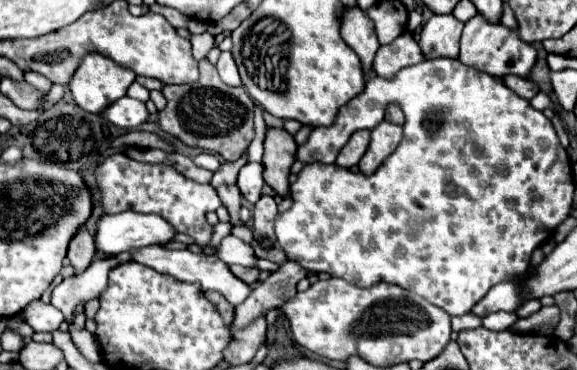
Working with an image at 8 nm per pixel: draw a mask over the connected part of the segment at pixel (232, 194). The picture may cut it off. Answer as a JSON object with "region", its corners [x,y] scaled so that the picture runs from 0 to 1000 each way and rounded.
{"region":[[[383,497],[380,508],[376,508],[376,524],[380,524],[380,535],[383,535],[383,546],[386,546],[386,557],[397,568],[397,578],[400,578],[400,605],[407,611],[407,605],[418,605],[414,600],[414,568],[418,568],[418,519],[414,519],[414,508],[411,503],[390,503],[390,497]]]}

